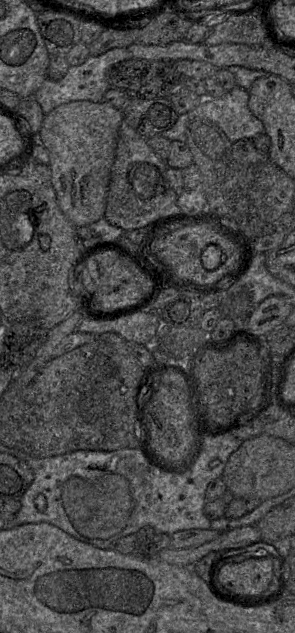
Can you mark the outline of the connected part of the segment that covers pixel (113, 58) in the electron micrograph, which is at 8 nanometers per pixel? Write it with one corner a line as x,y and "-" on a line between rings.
113,48
98,56
89,56
85,62
78,66
70,66
66,75
60,80
47,78
43,85
33,95
46,115
54,108
72,101
101,102
109,89
108,73
118,63
131,59
131,53
127,48

